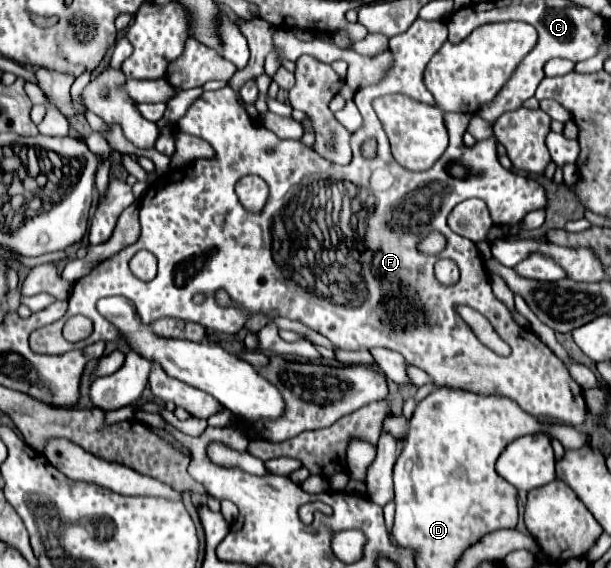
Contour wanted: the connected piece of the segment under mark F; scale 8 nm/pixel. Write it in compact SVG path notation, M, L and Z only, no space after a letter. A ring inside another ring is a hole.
M416 19L406 33L390 39L396 67L392 67L378 85L356 91L354 95L354 103L364 117L364 129L352 135L354 159L346 167L318 157L314 149L298 141L278 139L266 127L254 125L240 109L230 87L204 91L176 127L208 139L216 151L214 157L168 171L150 183L142 195L138 241L98 263L86 277L78 279L70 291L66 315L48 327L36 329L30 335L30 347L38 353L60 355L72 349L84 349L96 341L114 343L122 339L122 331L96 309L98 299L113 295L132 301L144 325L152 325L162 317L174 317L200 323L214 333L238 333L244 327L246 315L236 307L220 307L216 303L214 293L224 289L230 299L244 305L246 311L300 321L328 337L340 349L370 351L374 347L386 347L398 351L410 365L424 369L436 387L508 397L536 419L572 427L582 425L588 417L582 387L574 383L564 363L558 361L532 329L524 329L514 321L512 313L496 299L484 263L476 263L478 249L474 242L452 233L446 223L454 205L470 197L480 197L486 201L496 225L518 225L530 211L546 207L542 185L498 163L498 141L494 135L476 141L476 145L468 149L462 143L462 135L470 115L462 113L446 115L450 145L434 167L420 173L402 169L390 155L388 137L374 113L372 101L388 93L404 93L424 103L432 101L424 85L424 69L446 37L444 21ZM366 139L378 141L374 159L362 155ZM454 163L464 165L468 175L462 179L452 177L448 171ZM244 175L258 175L270 187L268 205L260 215L248 213L234 193L234 185ZM300 187L324 187L326 191L330 187L330 201L318 201L314 213L304 213L306 193L310 193L310 189L302 191ZM364 191L374 201L364 201ZM326 213L336 217L328 219ZM432 229L448 237L448 247L436 257L424 257L416 249L418 235L426 235ZM140 249L154 253L158 259L158 275L148 283L134 277L128 269L130 257ZM438 259L452 259L458 265L460 279L454 285L444 285L436 279L434 263ZM198 291L206 295L202 305L192 303L192 295ZM392 297L396 297L396 307L406 301L406 305L410 309L416 307L418 313L402 309L402 313L396 313L396 319L390 317L388 303ZM458 305L468 305L482 313L512 347L512 353L500 357L480 343L476 333L458 315ZM78 313L94 313L94 333L84 341L68 343L62 337L62 327Z

